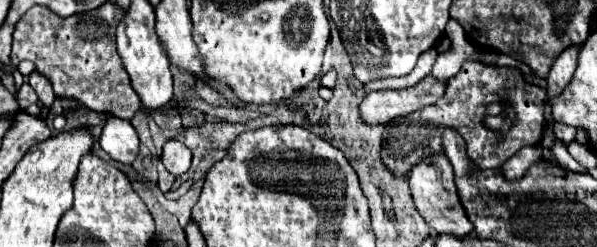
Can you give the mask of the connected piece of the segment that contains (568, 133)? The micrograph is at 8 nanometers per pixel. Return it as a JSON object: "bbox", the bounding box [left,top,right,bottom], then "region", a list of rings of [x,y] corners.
{"bbox":[553,122,577,144],"region":[[[555,122],[553,130],[555,130],[555,136],[557,136],[561,142],[565,142],[565,144],[573,142],[575,136],[577,136],[577,128],[571,128],[571,126],[565,126],[565,124],[559,124],[559,122]]]}

